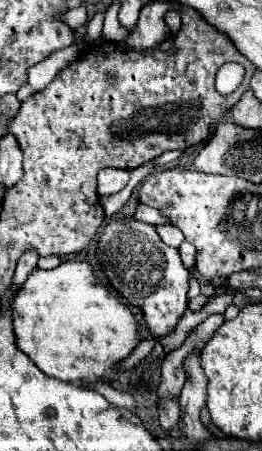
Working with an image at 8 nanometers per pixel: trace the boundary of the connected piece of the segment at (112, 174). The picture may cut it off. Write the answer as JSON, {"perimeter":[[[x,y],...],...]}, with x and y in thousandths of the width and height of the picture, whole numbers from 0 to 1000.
{"perimeter":[[[405,373],[374,381],[374,435],[420,435],[458,426],[489,408],[489,377]]]}

